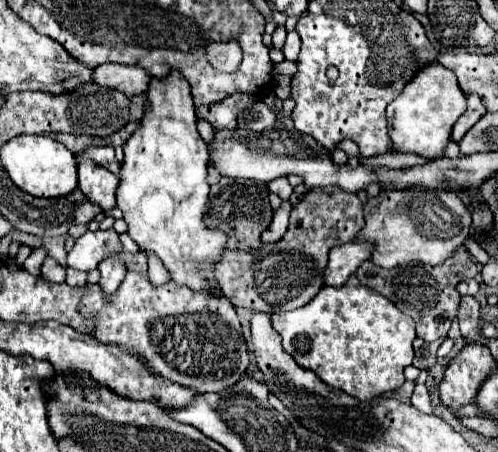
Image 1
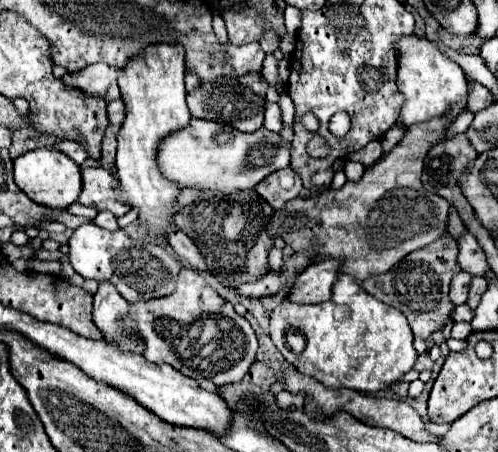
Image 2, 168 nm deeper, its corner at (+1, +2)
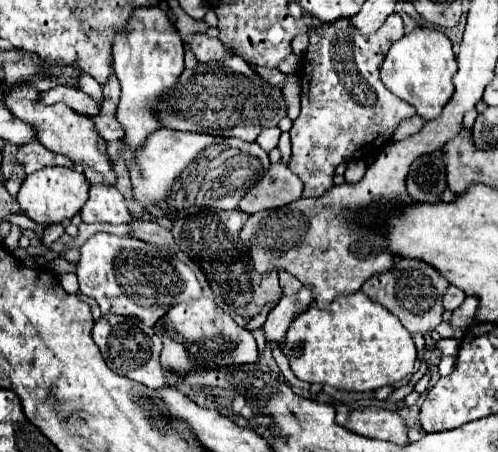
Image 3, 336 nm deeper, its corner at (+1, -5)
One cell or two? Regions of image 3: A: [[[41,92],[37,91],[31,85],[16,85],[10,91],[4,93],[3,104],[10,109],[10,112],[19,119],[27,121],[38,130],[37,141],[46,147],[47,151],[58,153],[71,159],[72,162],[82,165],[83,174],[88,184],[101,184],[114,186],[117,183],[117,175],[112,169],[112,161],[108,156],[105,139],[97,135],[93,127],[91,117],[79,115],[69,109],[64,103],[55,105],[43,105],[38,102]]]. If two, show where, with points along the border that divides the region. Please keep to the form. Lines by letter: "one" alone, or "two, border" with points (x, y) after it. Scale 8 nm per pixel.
A: one

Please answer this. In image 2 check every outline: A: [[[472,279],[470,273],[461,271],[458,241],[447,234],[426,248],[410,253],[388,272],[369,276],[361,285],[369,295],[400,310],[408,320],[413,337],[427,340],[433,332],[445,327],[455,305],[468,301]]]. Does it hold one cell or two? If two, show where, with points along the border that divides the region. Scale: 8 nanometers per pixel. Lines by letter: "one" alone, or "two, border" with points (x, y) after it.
A: two, border (461, 271), (458, 271), (451, 278), (448, 287), (449, 298), (455, 304)

